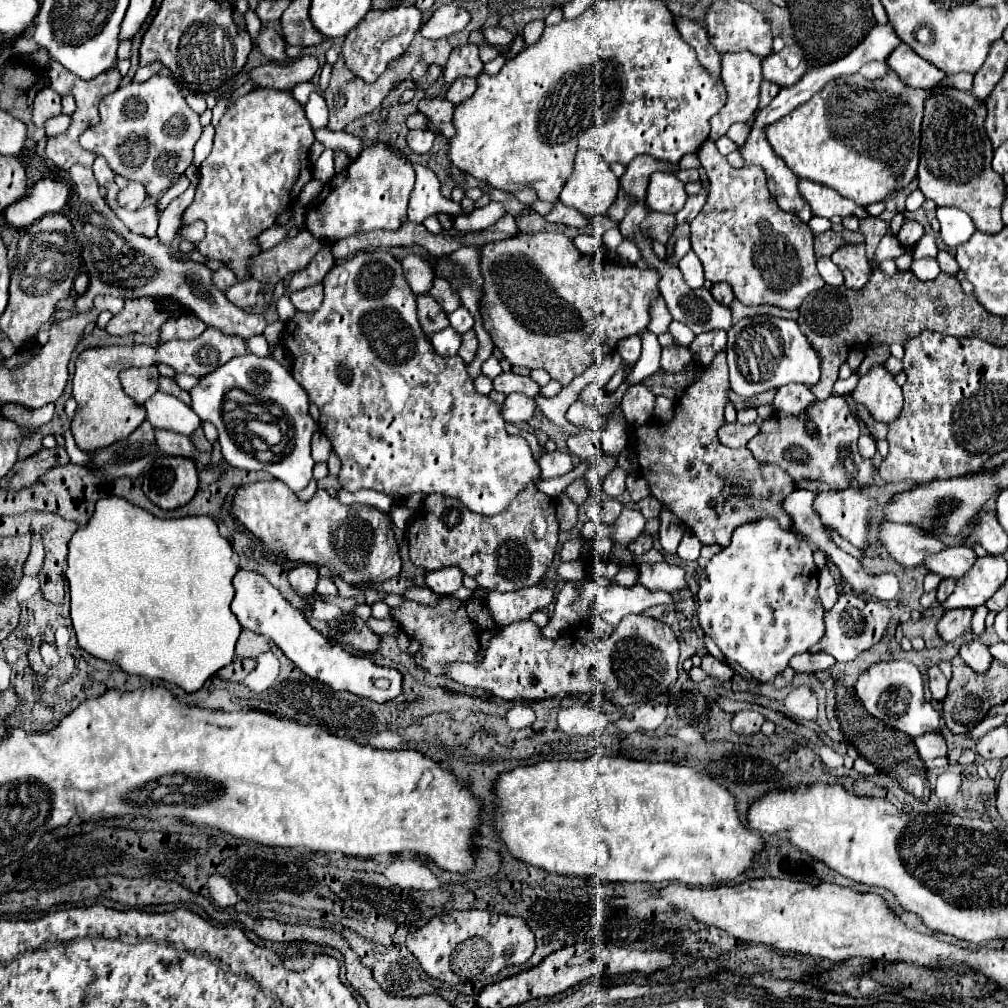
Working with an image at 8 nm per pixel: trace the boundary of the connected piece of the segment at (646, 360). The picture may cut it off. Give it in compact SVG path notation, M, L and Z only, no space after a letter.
M646 329L646 331L638 333L638 337L642 339L642 355L640 355L638 363L634 365L634 369L626 375L626 383L640 383L644 377L656 373L660 367L660 343L658 343L656 335L652 335Z

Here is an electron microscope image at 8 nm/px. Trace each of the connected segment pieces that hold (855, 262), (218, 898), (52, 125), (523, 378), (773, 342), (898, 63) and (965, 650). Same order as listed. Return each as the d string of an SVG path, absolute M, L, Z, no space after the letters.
M842 245L834 251L832 261L840 267L846 287L862 289L870 279L870 263L864 245Z
M210 875L208 877L208 891L210 891L210 897L220 905L220 907L230 907L230 905L236 905L238 901L238 895L236 895L236 889L232 887L232 883L222 877L222 875Z
M56 115L56 117L50 117L46 123L44 123L44 131L46 135L56 135L56 133L64 133L68 129L68 115Z
M500 373L494 379L494 389L510 395L510 393L524 393L528 397L538 397L538 383L532 381L530 375L518 375L518 373Z
M756 315L736 321L728 331L726 353L730 367L730 387L740 397L752 397L786 383L802 383L812 387L820 379L818 353L814 347L810 347L806 335L802 335L798 323L792 319Z
M900 43L892 51L886 65L892 67L900 75L900 79L912 87L932 89L946 77L944 71L940 71L938 67L934 67L932 63L922 59L918 53L914 53L910 47L906 47L906 43Z
M976 639L964 643L960 647L960 657L978 673L984 673L986 667L990 667L990 661L992 661L992 655L988 651L988 647Z

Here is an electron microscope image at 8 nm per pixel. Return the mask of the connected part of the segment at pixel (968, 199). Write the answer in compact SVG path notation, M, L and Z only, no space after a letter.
M934 91L926 101L922 121L918 181L924 197L936 201L938 207L958 207L972 217L978 231L998 233L1004 227L1000 209L1006 199L1006 183L990 165L994 149L984 131L984 119L986 105L970 91Z

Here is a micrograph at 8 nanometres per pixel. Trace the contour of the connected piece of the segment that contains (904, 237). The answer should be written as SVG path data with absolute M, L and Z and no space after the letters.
M906 219L896 239L898 239L900 245L914 245L914 243L918 243L918 239L920 239L922 235L924 235L924 227L922 227L918 221Z

